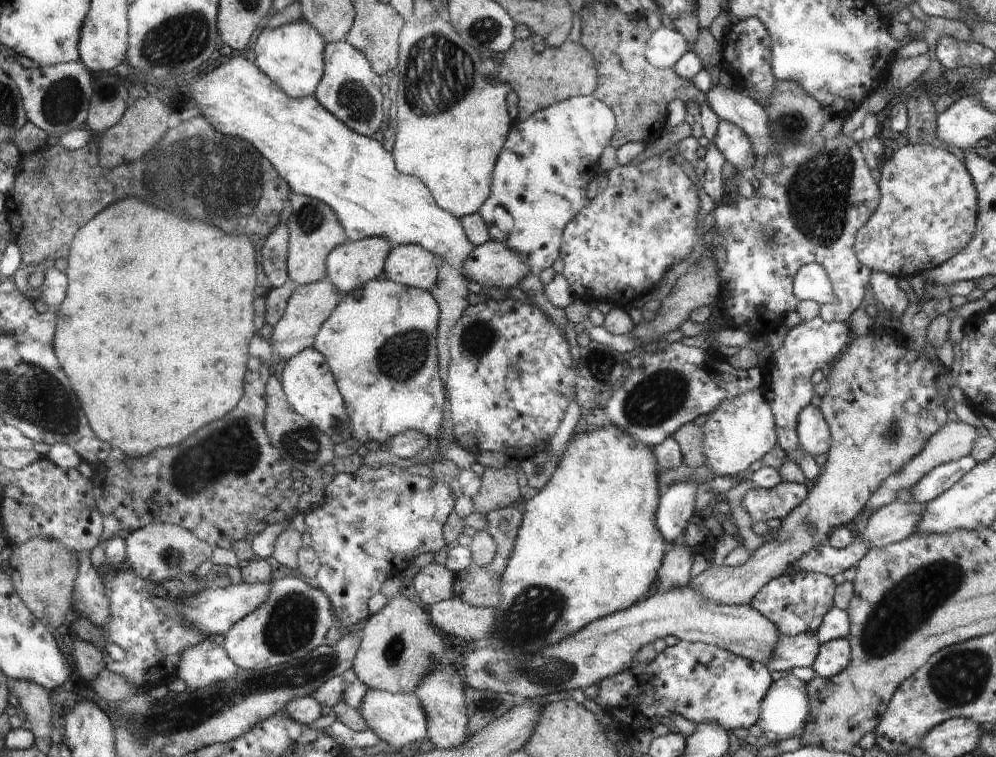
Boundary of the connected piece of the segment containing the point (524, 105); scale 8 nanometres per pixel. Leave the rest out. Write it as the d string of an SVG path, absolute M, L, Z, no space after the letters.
M531 35L518 39L512 48L504 53L498 78L501 83L514 86L518 96L517 120L526 121L534 113L546 107L578 95L588 96L597 89L597 68L594 68L592 54L586 47L572 40L558 47L550 46L540 36Z

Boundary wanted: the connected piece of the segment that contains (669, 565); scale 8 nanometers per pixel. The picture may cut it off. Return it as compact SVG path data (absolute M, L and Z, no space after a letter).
M679 541L672 545L670 553L666 554L658 578L662 591L669 592L676 588L688 586L691 580L690 570L696 550L680 544Z

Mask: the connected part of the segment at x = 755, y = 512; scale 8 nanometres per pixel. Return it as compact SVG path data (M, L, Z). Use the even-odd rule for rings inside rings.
M785 480L770 489L753 487L748 490L743 506L753 522L782 521L805 501L809 490L810 485L790 483Z

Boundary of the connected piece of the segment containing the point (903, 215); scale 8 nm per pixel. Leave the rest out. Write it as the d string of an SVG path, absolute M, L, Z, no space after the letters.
M933 143L924 144L909 144L906 146L896 147L892 156L884 159L884 165L879 166L881 169L880 177L878 180L882 198L880 198L880 207L876 210L874 216L870 216L870 219L860 228L856 241L854 244L854 251L858 261L874 271L881 271L888 275L893 275L896 278L910 278L910 276L916 276L917 274L924 273L927 269L932 270L940 265L944 266L950 258L957 256L966 246L969 245L972 238L974 238L977 218L978 218L978 200L977 190L974 186L972 176L968 170L964 168L964 164L956 158L956 156L947 149L941 149L935 146Z

